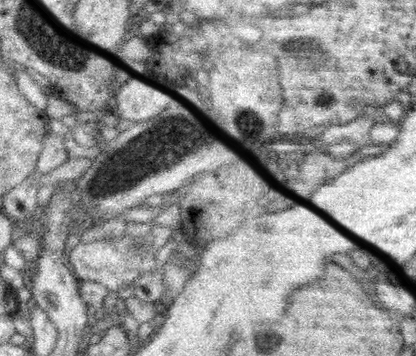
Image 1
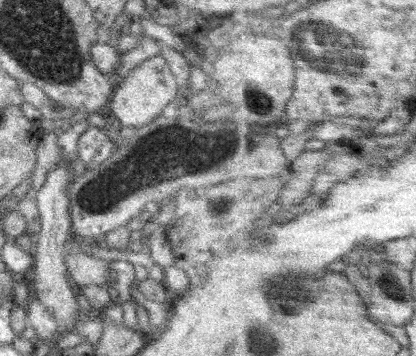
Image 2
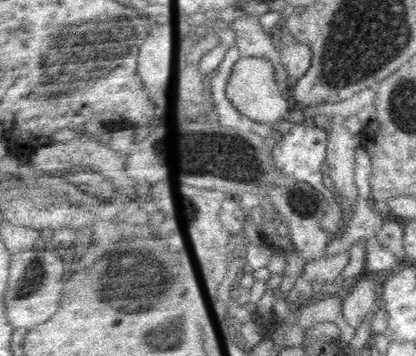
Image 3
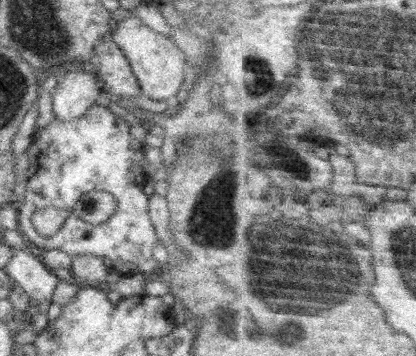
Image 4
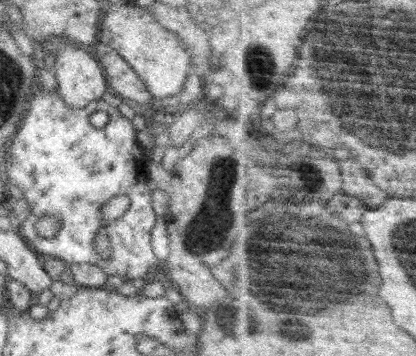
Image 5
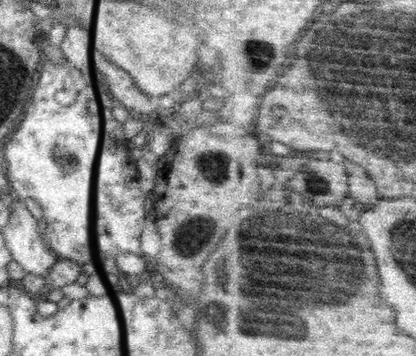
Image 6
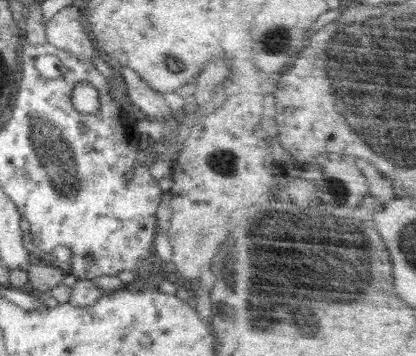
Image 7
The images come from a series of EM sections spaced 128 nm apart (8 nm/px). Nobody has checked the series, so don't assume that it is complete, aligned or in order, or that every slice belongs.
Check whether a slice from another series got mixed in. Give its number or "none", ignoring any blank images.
none

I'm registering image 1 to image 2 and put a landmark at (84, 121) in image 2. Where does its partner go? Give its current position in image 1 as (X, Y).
(93, 109)

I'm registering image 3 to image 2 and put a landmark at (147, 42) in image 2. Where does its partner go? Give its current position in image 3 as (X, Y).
(256, 44)

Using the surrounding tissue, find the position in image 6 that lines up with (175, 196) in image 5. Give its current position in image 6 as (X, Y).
(165, 197)

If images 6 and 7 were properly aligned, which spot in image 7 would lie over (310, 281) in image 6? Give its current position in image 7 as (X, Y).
(317, 280)

